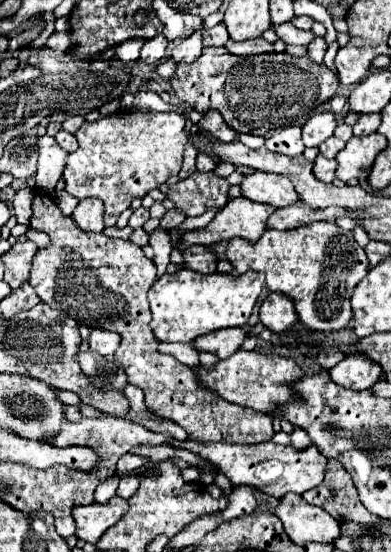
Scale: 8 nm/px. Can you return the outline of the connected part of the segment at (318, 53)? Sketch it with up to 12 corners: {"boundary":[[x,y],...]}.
{"boundary":[[315,38],[308,46],[308,56],[316,63],[324,63],[326,43]]}

